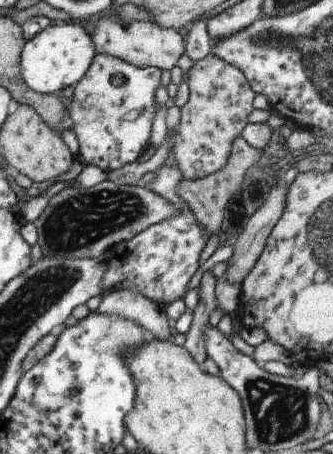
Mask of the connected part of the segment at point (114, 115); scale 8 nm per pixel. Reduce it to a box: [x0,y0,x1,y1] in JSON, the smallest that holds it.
[67,53,162,173]

